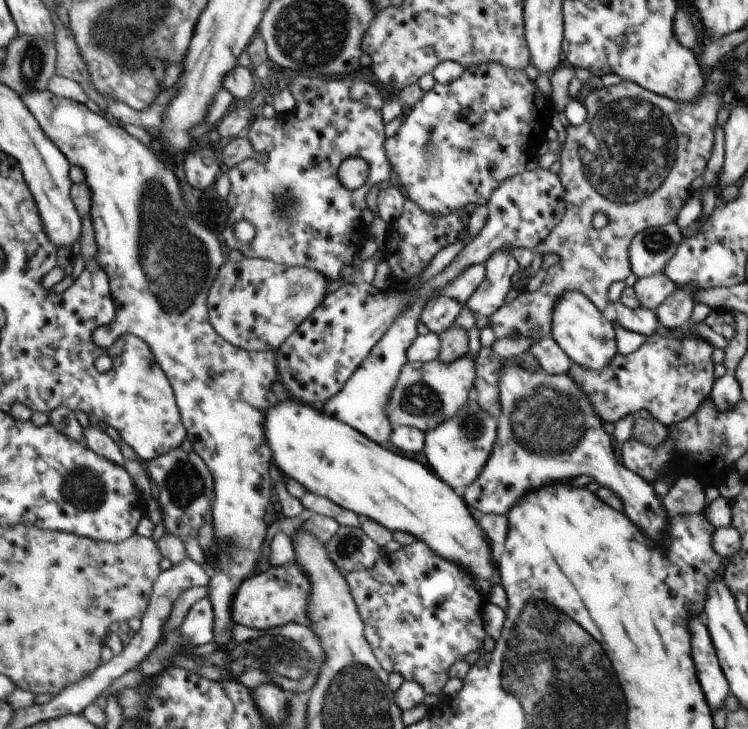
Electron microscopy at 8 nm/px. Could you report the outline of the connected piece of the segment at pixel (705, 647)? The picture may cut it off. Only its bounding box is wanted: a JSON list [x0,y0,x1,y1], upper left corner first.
[691,616,727,710]

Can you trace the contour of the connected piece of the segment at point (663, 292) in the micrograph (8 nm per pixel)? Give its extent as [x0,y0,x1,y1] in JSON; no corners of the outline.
[633,274,677,310]

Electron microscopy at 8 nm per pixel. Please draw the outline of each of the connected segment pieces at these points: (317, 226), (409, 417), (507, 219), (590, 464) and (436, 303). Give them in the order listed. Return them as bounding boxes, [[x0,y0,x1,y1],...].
[[223,76,391,282],[385,354,477,432],[277,168,565,406],[463,358,669,540],[423,294,463,336]]

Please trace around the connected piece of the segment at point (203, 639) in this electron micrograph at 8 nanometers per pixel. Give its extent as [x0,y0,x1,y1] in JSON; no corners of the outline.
[179,598,215,648]

